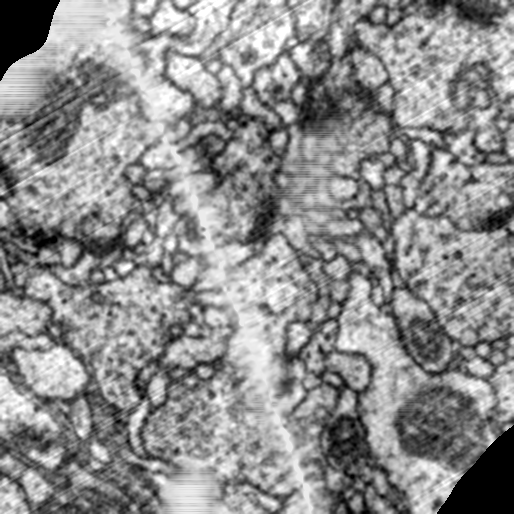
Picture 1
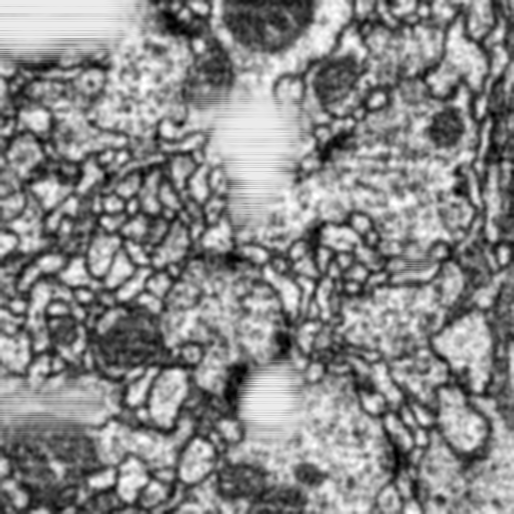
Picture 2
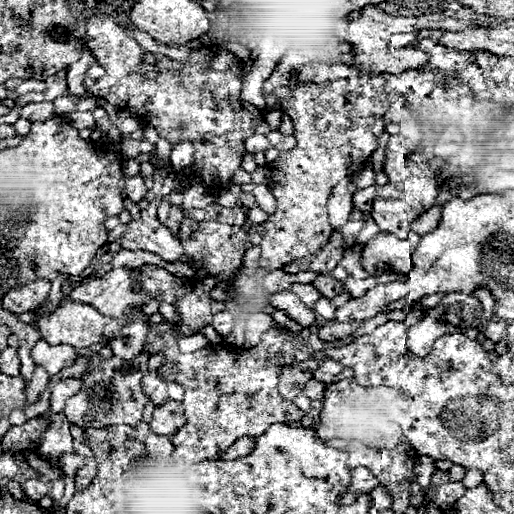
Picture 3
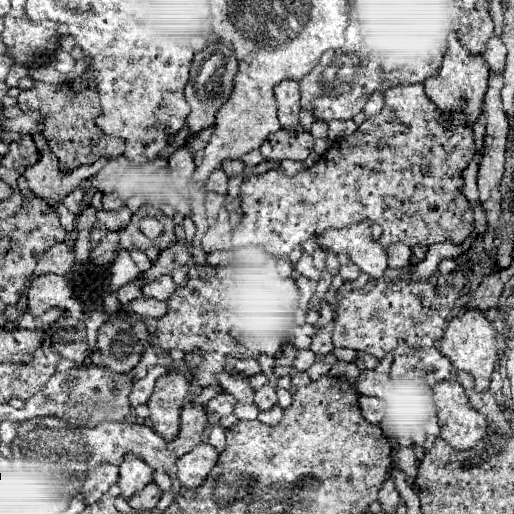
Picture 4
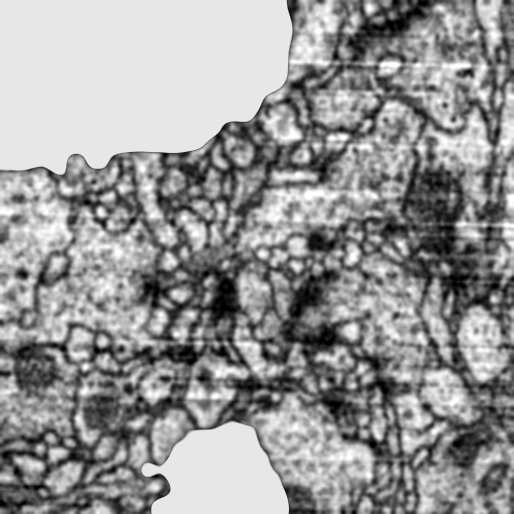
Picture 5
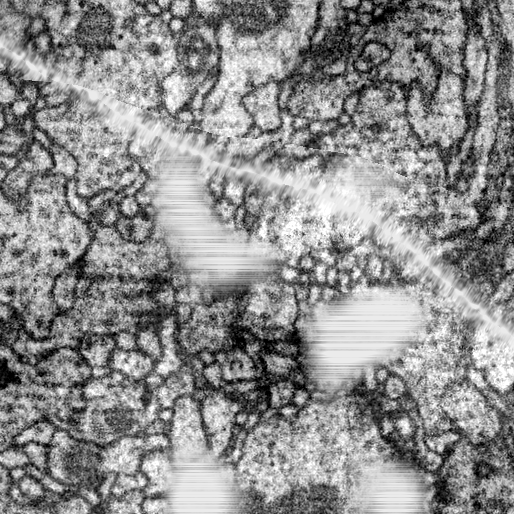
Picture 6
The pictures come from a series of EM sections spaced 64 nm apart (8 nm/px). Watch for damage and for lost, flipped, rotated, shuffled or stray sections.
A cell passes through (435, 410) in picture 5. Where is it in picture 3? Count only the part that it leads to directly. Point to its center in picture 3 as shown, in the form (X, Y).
(114, 49)

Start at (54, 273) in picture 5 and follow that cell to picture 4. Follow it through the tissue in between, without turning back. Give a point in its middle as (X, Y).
(47, 291)

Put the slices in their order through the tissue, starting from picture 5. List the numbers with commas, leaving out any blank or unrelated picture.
5, 3, 6, 1, 4, 2

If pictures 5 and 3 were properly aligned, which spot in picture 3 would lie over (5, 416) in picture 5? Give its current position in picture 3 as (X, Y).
(96, 491)

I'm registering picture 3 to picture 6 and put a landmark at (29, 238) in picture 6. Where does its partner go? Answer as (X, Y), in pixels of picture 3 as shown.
(281, 488)

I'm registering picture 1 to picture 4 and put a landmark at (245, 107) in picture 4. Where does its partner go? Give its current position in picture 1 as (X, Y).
(376, 339)

